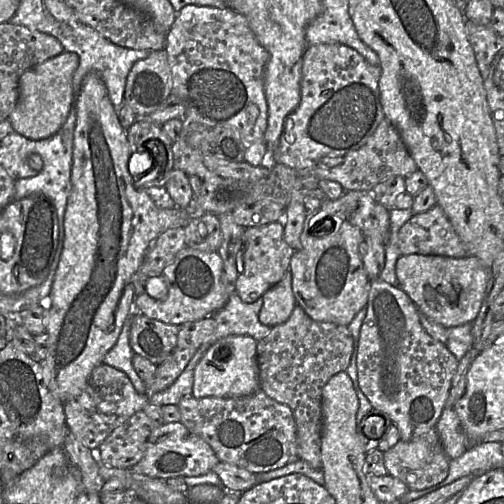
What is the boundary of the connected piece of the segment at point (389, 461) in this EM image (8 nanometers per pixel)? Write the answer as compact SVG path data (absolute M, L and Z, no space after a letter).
M435 429L409 441L399 440L383 452L383 457L387 474L403 482L409 490L423 490L442 482L447 476L450 460Z

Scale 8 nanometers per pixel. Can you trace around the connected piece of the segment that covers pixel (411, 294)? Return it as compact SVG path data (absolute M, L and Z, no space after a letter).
M410 254L401 255L396 262L398 287L402 289L415 304L418 311L448 329L466 323L472 323L479 311L489 270L482 260L475 256L451 258L439 255Z

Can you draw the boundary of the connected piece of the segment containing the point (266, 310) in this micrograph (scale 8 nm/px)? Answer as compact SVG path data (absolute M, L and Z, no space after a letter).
M289 271L279 282L268 289L261 297L263 303L258 319L263 325L274 327L284 322L296 307L292 292L292 276Z

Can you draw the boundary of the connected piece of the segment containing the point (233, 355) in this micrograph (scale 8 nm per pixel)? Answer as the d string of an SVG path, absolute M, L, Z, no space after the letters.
M230 335L218 340L194 368L191 396L231 398L253 394L260 389L256 359L257 341L247 335Z

